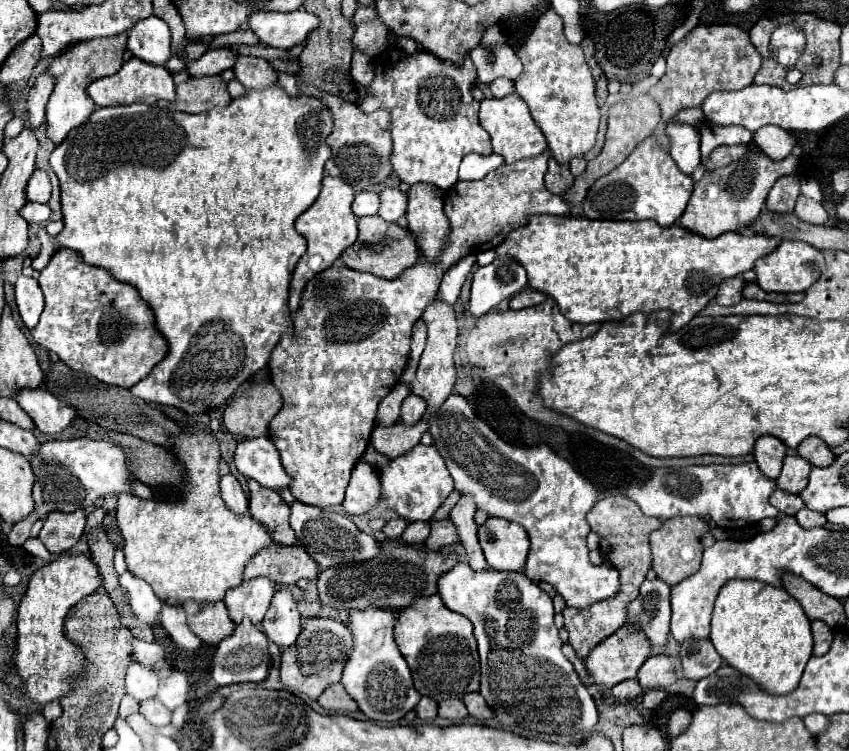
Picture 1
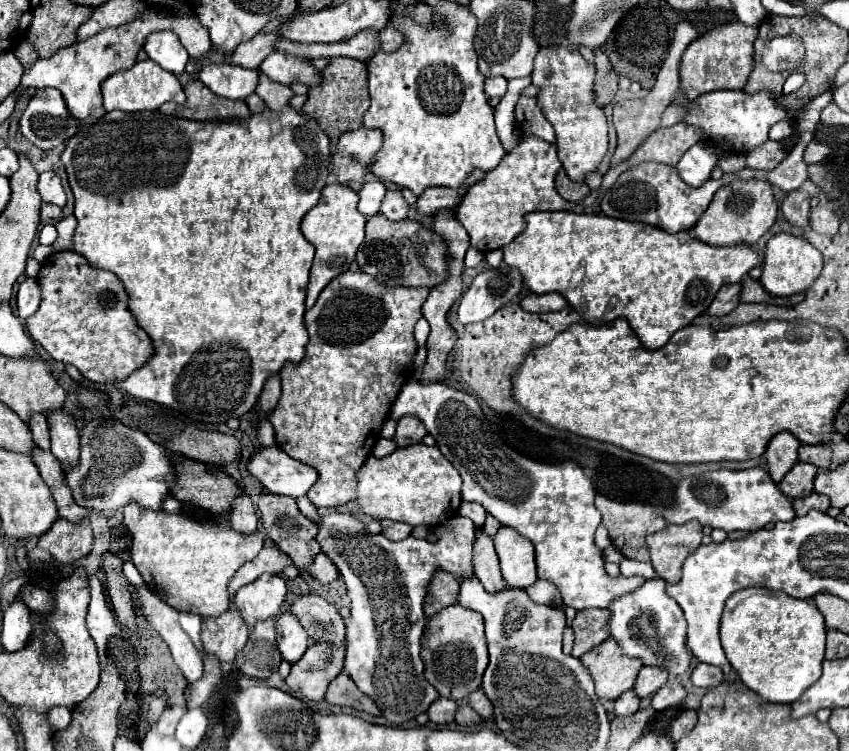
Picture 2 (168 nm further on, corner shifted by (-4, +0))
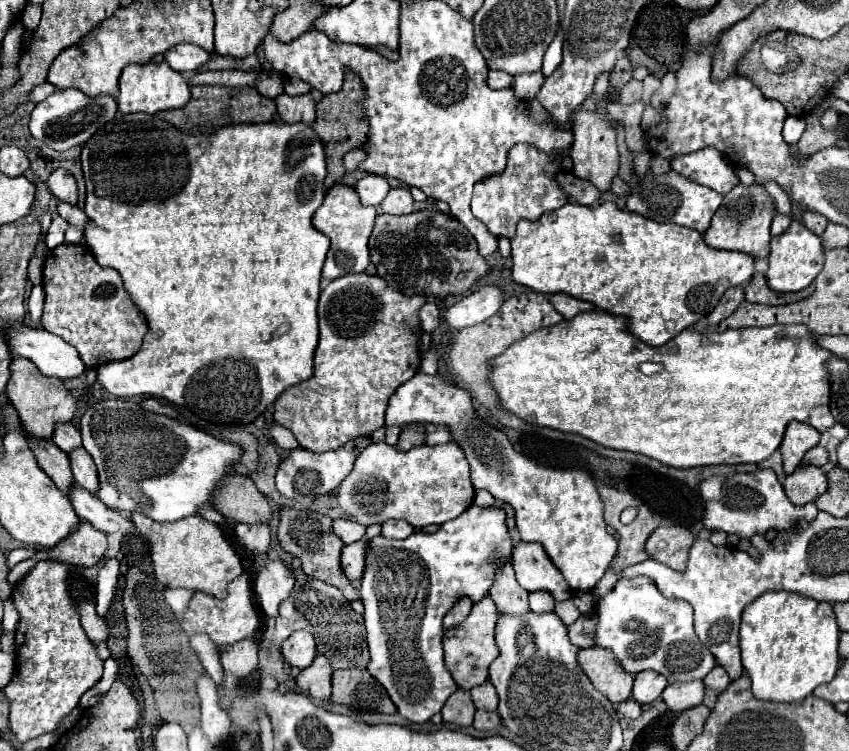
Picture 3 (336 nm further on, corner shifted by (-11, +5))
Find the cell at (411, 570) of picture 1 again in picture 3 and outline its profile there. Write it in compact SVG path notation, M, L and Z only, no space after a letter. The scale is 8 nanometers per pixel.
M459 600L459 604L455 604L455 608L451 608L451 612L445 616L443 620L443 626L449 630L449 628L457 628L471 612L471 600Z

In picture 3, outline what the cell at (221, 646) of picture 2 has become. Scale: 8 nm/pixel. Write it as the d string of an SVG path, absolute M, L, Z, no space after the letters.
M243 640L243 644L233 644L221 652L223 670L233 674L237 680L249 676L257 668L257 644L253 640Z

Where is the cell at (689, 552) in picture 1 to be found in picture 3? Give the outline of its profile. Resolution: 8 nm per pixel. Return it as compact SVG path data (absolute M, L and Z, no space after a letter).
M677 524L659 526L649 536L645 550L653 560L681 572L687 568L687 552L689 552L693 540L695 540L695 536L691 534L689 528L683 528Z

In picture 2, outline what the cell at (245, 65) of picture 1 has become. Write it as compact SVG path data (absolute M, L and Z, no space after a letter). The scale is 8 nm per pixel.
M258 71L256 93L262 97L262 101L270 109L276 109L276 111L280 111L284 105L288 105L290 97L294 95L288 85L278 85L276 81L270 81L270 77L264 75L264 73L260 73L260 71Z

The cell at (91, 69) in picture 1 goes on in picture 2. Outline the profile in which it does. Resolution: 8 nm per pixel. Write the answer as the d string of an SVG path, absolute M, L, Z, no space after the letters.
M150 5L150 9L138 17L138 21L132 21L128 25L116 27L116 29L104 29L98 35L80 41L80 43L72 43L64 49L60 49L58 53L54 53L48 59L38 59L22 77L22 87L56 87L66 103L66 109L70 111L70 115L76 121L84 121L90 117L90 113L94 111L94 107L102 107L102 95L100 95L100 83L110 77L116 71L128 69L136 63L136 55L140 51L140 47L144 45L144 37L148 33L154 31L164 31L164 29L174 29L182 41L182 45L186 47L186 51L190 53L192 59L204 55L206 51L212 49L208 31L200 25L196 13L188 11L186 15L176 15L172 11L166 11L162 7L154 7Z

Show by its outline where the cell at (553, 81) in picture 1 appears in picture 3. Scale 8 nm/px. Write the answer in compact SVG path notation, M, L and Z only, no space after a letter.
M583 106L573 114L573 132L575 132L575 144L571 146L571 158L573 158L573 174L577 178L593 182L599 190L607 192L611 188L611 180L619 172L619 152L615 144L615 130L611 128L609 120L603 114L597 114L597 110L585 110Z

